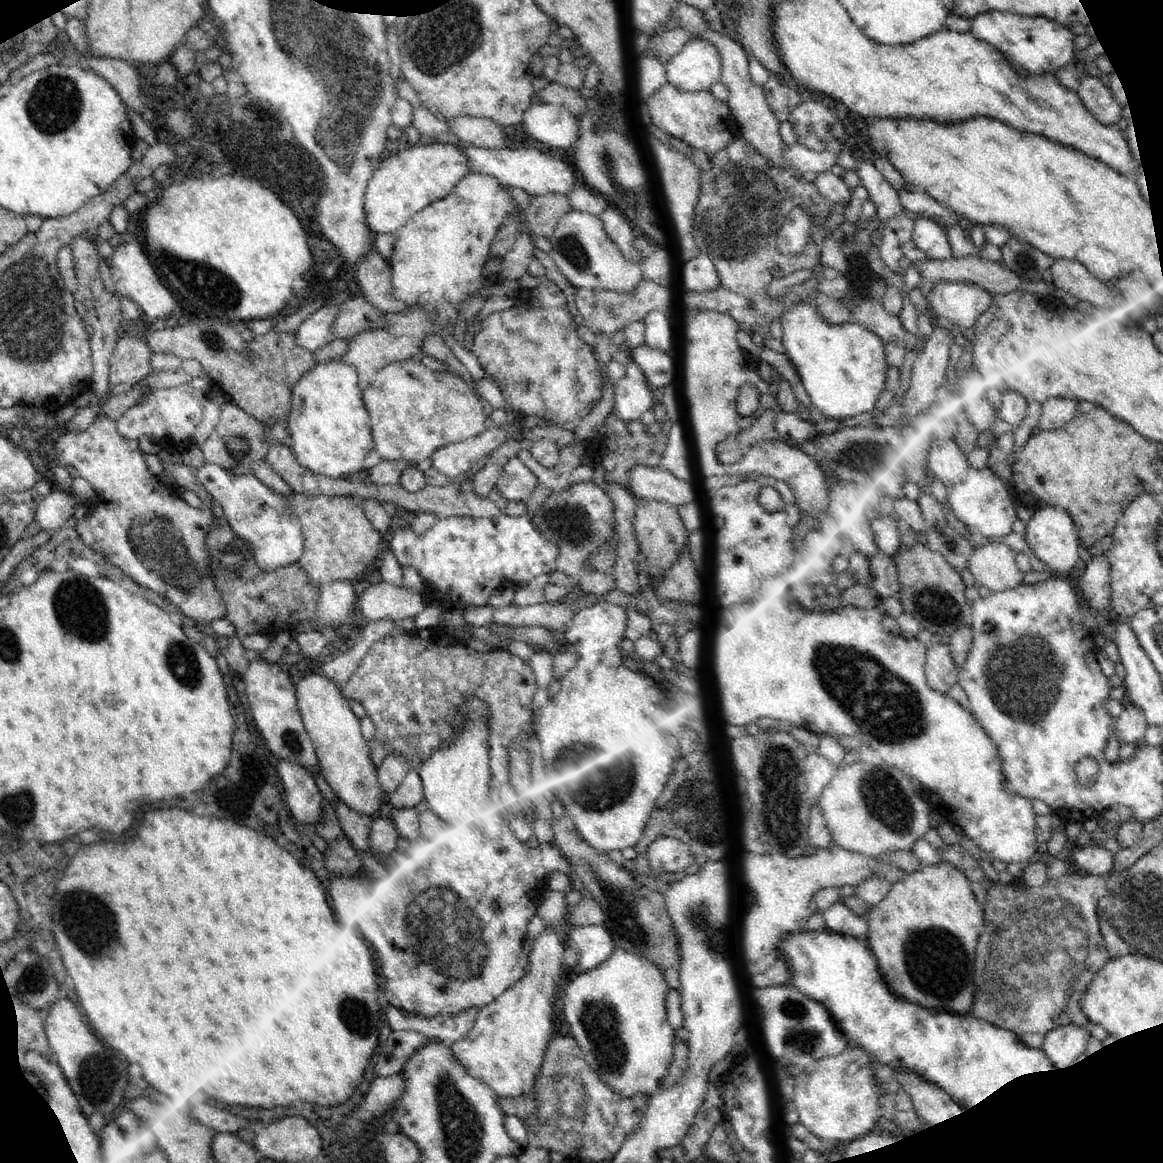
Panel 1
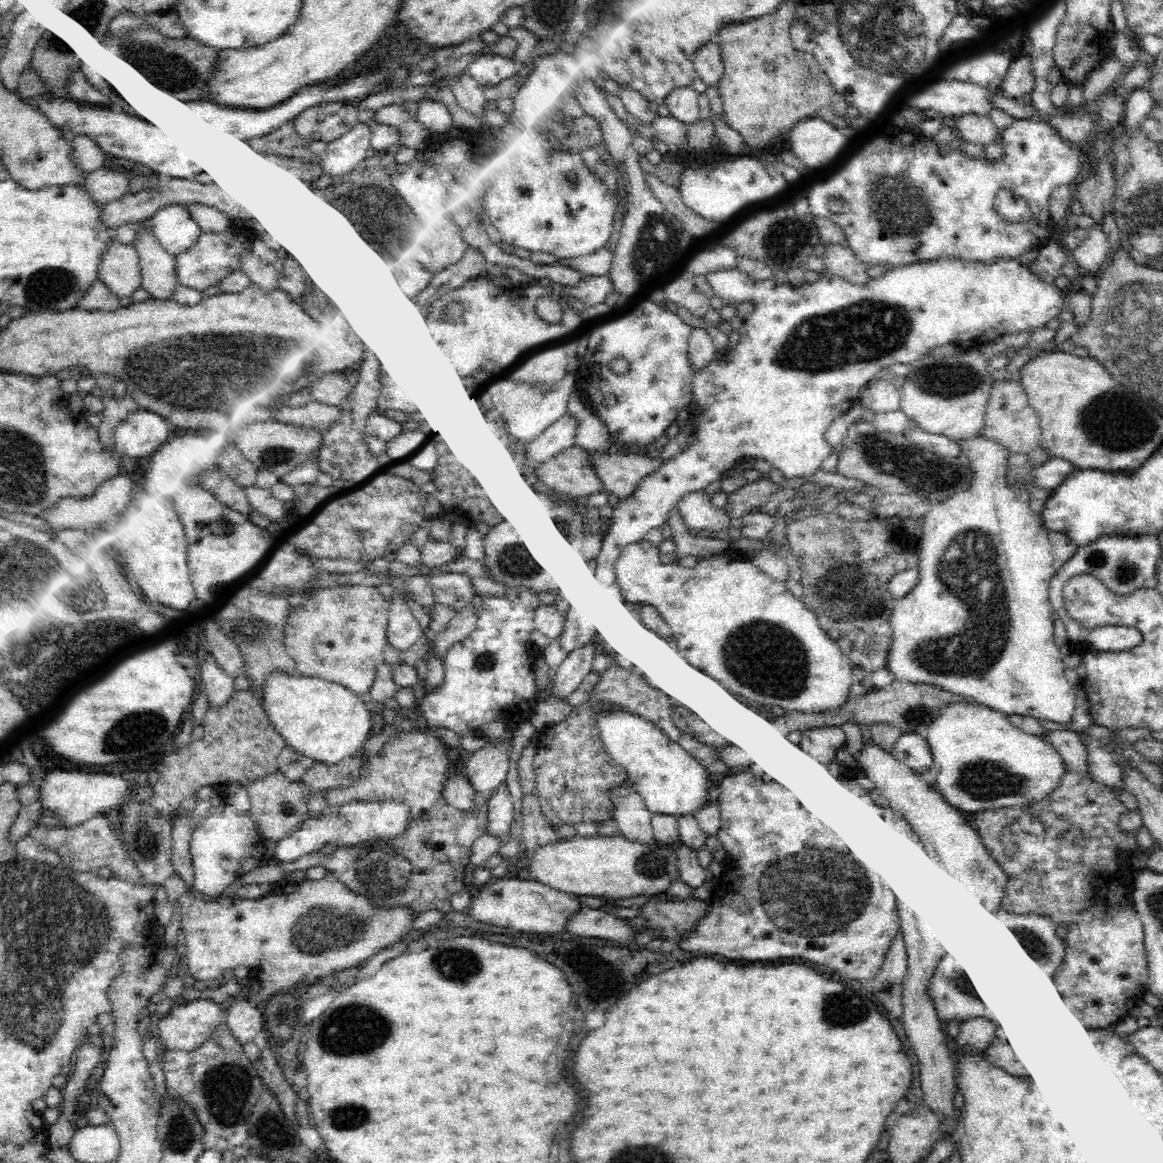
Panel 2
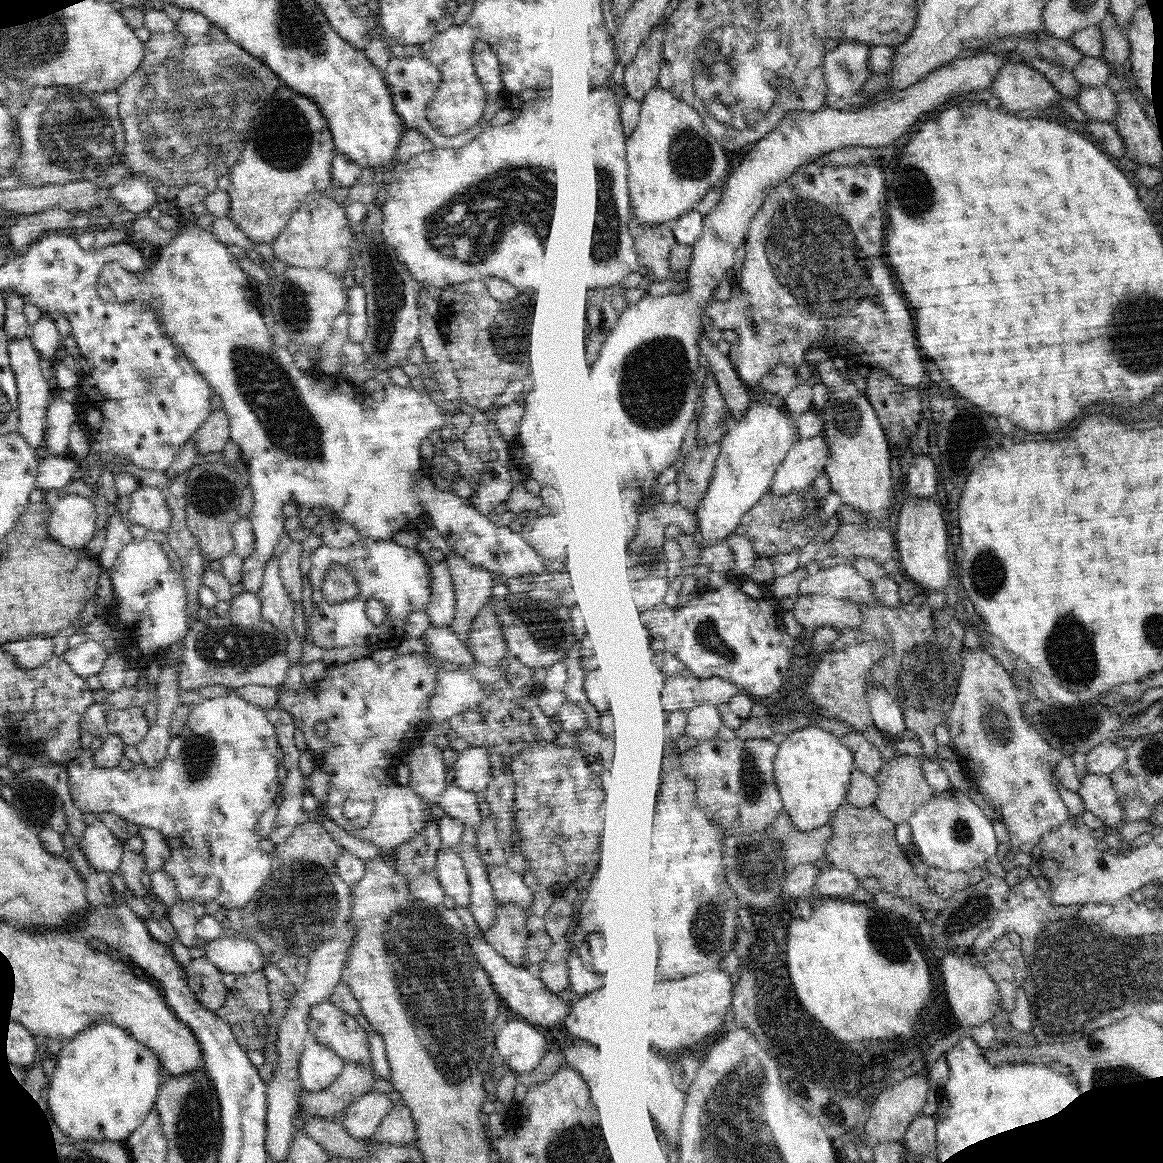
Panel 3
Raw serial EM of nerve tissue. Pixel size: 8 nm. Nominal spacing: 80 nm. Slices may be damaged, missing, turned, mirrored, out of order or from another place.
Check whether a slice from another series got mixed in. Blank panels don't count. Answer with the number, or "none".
none

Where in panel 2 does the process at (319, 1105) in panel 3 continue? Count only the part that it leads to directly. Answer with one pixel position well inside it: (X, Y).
(158, 272)

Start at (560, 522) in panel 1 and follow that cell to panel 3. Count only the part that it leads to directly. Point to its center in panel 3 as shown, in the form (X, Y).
(538, 632)

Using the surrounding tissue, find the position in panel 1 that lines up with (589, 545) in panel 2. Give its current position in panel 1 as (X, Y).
(599, 576)

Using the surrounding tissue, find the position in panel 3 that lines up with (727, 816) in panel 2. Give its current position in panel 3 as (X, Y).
(781, 364)

